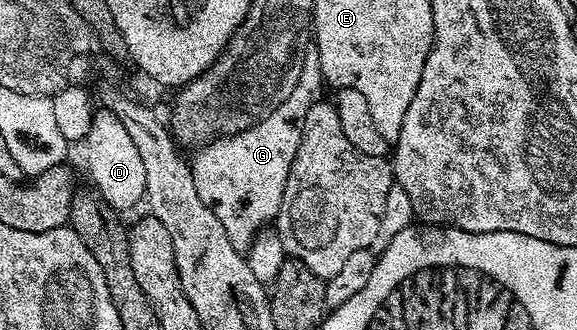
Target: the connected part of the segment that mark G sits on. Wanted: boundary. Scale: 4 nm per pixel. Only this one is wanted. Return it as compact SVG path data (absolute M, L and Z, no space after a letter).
M310 44L305 48L303 67L300 70L299 81L295 84L290 97L279 106L279 110L267 112L266 116L253 120L252 125L238 128L233 136L220 137L202 147L193 158L191 167L195 178L195 188L212 213L218 218L231 240L231 244L239 251L245 252L252 247L258 234L272 223L281 210L283 190L286 189L287 175L295 154L298 153L299 142L302 140L303 124L306 122L307 111L318 103L324 96L325 83L322 78L322 66L316 45Z

